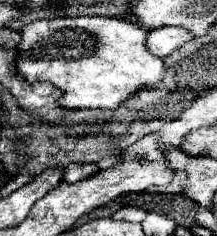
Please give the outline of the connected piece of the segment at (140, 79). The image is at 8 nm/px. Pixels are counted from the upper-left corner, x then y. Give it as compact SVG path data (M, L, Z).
M80 16L80 18L56 18L34 20L22 28L22 42L18 44L16 68L28 82L52 82L62 90L62 106L66 108L118 108L132 100L142 88L158 84L166 74L166 62L154 56L146 48L146 36L150 30L140 24L132 24L106 16Z

